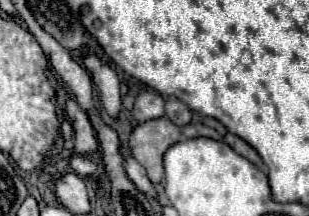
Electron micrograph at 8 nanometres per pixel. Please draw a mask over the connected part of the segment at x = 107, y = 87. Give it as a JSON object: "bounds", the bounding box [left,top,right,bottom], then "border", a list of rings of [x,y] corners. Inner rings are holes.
{"bounds":[84,55,122,119],"border":[[[88,55],[88,57],[84,59],[84,65],[86,65],[86,69],[92,73],[92,81],[94,81],[94,85],[96,85],[98,91],[100,91],[100,97],[102,97],[100,101],[102,101],[106,113],[108,113],[112,119],[118,119],[120,109],[122,109],[118,75],[116,75],[108,65],[104,65],[98,57],[94,57],[94,55]]]}

